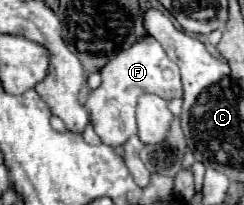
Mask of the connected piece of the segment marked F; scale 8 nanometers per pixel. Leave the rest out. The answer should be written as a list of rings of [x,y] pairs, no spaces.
[[[144,36],[140,42],[122,50],[112,58],[102,70],[102,84],[90,92],[86,108],[92,118],[92,126],[100,140],[108,146],[124,144],[132,134],[138,134],[136,128],[136,102],[140,94],[160,94],[164,100],[174,100],[182,96],[180,68],[168,58],[164,48],[152,38]]]

